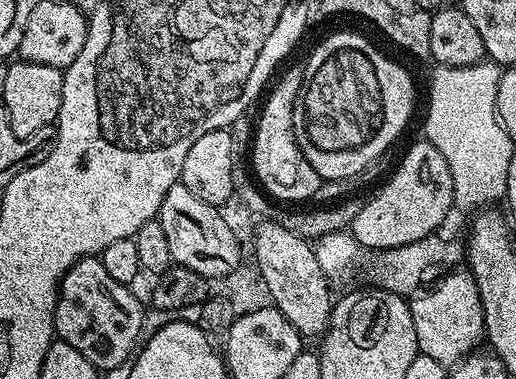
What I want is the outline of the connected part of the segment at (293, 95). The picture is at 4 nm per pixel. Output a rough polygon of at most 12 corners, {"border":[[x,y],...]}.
{"border":[[301,62],[277,76],[256,115],[248,163],[282,205],[324,181],[296,145]]}

